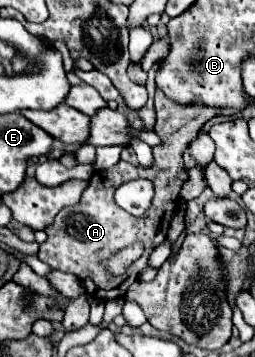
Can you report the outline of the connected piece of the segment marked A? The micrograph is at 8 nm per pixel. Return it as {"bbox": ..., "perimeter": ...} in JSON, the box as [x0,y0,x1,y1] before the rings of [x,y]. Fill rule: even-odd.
{"bbox":[38,91,236,301],"perimeter":[[[160,91],[156,93],[154,105],[156,105],[154,133],[162,139],[160,145],[152,147],[154,165],[142,167],[142,165],[118,161],[110,169],[96,171],[94,179],[90,179],[90,185],[82,193],[82,201],[74,207],[64,207],[54,217],[54,223],[44,229],[48,239],[40,245],[40,251],[38,251],[38,259],[48,263],[52,269],[58,269],[58,271],[64,271],[64,273],[74,273],[84,283],[86,293],[88,293],[88,289],[104,289],[102,285],[106,285],[106,301],[124,297],[126,289],[134,283],[134,279],[138,279],[140,271],[148,265],[148,257],[154,251],[154,247],[160,245],[166,239],[170,221],[172,221],[172,217],[178,209],[180,185],[186,179],[182,153],[186,151],[190,137],[194,137],[194,133],[198,133],[198,129],[208,119],[212,119],[214,115],[236,113],[236,111],[206,109],[202,105],[188,105],[188,107],[174,105],[174,101],[166,101]],[[140,177],[150,179],[154,183],[154,199],[152,199],[150,209],[142,217],[134,217],[134,215],[130,215],[128,211],[124,211],[122,207],[116,205],[114,191],[120,185],[124,185],[132,179],[140,179]],[[134,243],[144,243],[144,255],[138,261],[134,261],[134,265],[130,265],[122,275],[112,275],[102,265],[102,261],[110,259],[120,249],[134,245]]]}

